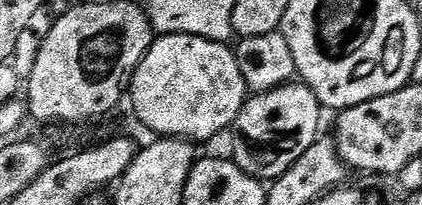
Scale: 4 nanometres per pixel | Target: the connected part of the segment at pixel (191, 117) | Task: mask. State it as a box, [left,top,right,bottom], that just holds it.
[129,33,249,143]

